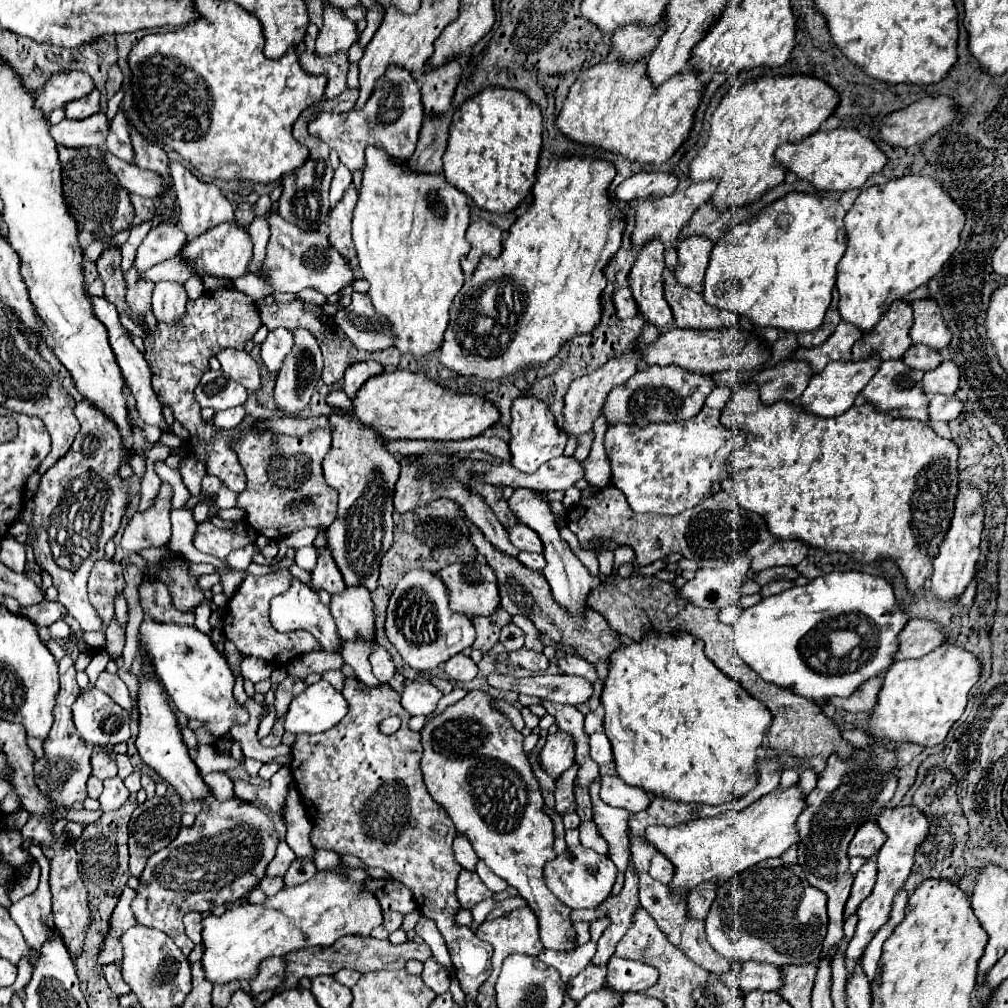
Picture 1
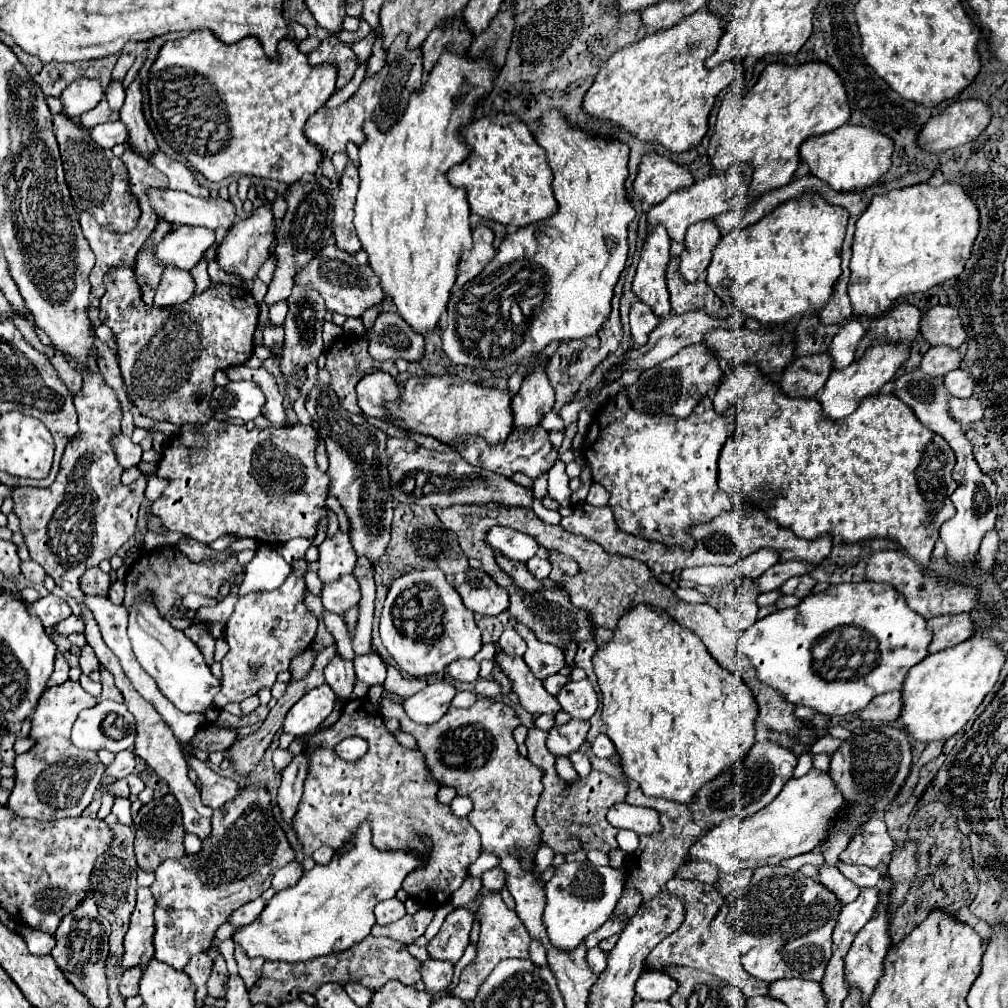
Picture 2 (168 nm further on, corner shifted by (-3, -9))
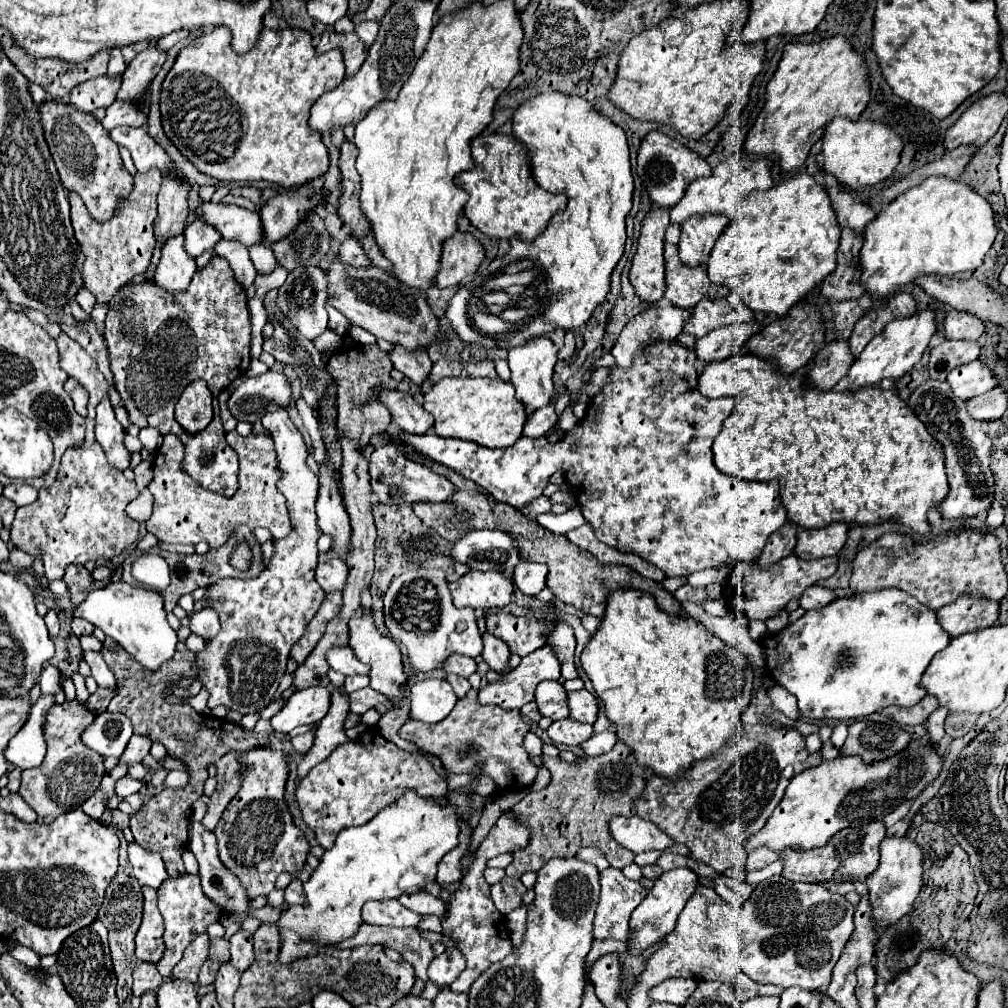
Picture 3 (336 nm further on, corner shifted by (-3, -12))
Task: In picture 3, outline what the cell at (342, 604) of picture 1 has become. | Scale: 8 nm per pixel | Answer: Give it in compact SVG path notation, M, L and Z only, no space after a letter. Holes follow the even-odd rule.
M324 553L316 567L316 581L324 591L342 591L346 585L348 567L338 557Z

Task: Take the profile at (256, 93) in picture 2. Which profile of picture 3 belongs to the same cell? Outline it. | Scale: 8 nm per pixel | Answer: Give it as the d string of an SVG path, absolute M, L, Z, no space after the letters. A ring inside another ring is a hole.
M220 25L180 51L162 83L160 97L162 125L168 139L192 165L220 181L268 181L288 189L324 175L330 165L328 149L320 133L308 129L308 113L322 93L334 89L346 77L342 51L334 49L318 55L312 47L312 35L292 27L279 31L264 28L255 47L242 55L230 49L230 43L230 29ZM292 53L298 55L298 71L288 57Z

